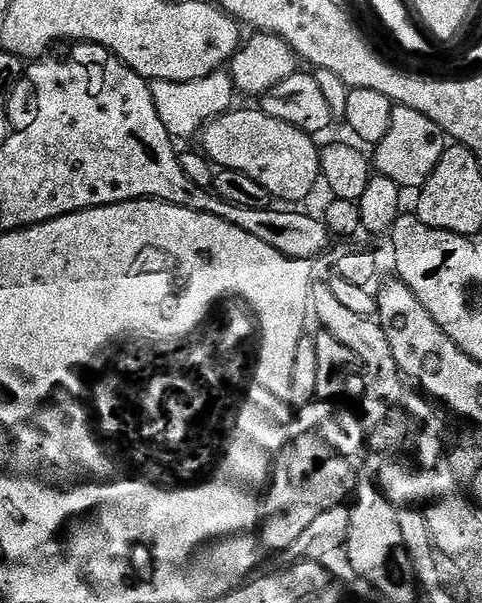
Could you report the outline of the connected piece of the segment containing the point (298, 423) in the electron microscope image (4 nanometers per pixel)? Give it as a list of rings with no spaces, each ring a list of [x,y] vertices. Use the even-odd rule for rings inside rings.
[[[314,399],[310,405],[302,405],[289,422],[289,436],[281,452],[277,454],[267,488],[263,493],[263,512],[259,517],[259,541],[269,549],[283,551],[299,539],[300,533],[323,511],[342,504],[352,494],[365,465],[367,442],[362,419],[354,410],[344,409],[341,403]]]

